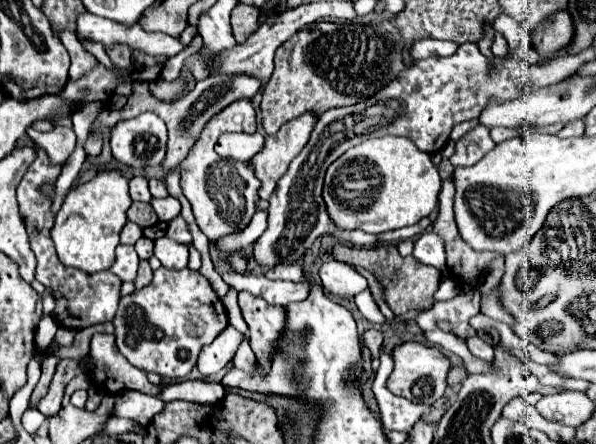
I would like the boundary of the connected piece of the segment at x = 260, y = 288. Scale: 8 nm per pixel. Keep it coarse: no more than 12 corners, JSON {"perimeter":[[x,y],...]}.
{"perimeter":[[265,275],[241,277],[241,287],[271,305],[303,301],[307,281],[271,281]]}

